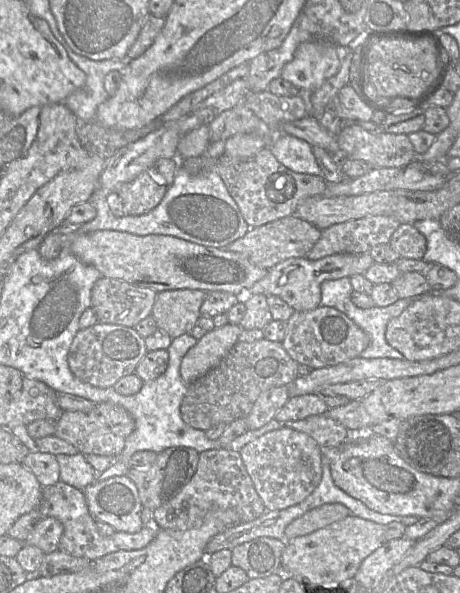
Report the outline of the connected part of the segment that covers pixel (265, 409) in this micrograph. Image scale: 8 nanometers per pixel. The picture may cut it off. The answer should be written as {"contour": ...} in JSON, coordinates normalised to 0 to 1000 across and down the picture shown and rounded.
{"contour":[[[622,651],[596,653],[567,663],[535,705],[539,725],[563,723],[598,707],[626,673]]]}

